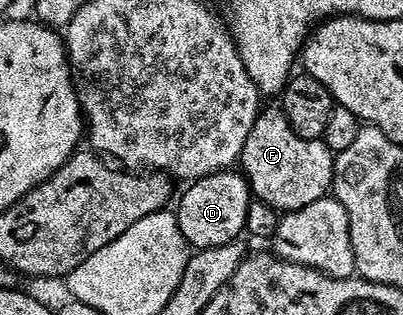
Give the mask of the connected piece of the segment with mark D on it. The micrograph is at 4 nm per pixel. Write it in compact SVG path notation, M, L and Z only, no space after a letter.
M238 170L218 171L194 180L179 199L175 216L185 241L195 249L225 245L240 238L245 231L245 217L253 202L251 187Z

